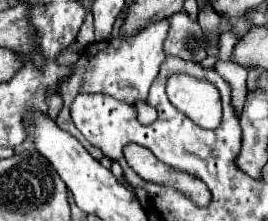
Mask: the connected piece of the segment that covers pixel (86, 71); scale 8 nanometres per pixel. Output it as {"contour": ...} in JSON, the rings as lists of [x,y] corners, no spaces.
{"contour":[[[162,19],[156,23],[150,23],[148,27],[144,27],[142,31],[138,31],[132,37],[116,37],[116,39],[108,39],[108,41],[100,41],[100,43],[92,43],[90,47],[86,47],[86,51],[80,55],[80,59],[74,63],[74,77],[70,77],[70,81],[66,81],[66,85],[62,85],[62,99],[64,99],[64,109],[60,111],[56,123],[60,129],[68,131],[70,135],[74,135],[86,149],[88,153],[100,161],[104,157],[104,153],[100,149],[96,149],[94,145],[90,145],[80,131],[76,129],[76,125],[70,119],[70,103],[74,101],[74,97],[78,93],[104,93],[104,95],[112,95],[114,99],[122,99],[126,103],[136,103],[138,99],[146,99],[148,97],[148,89],[152,85],[152,81],[158,77],[160,65],[164,63],[166,55],[162,51],[162,45],[166,41],[170,29],[170,21]]]}

